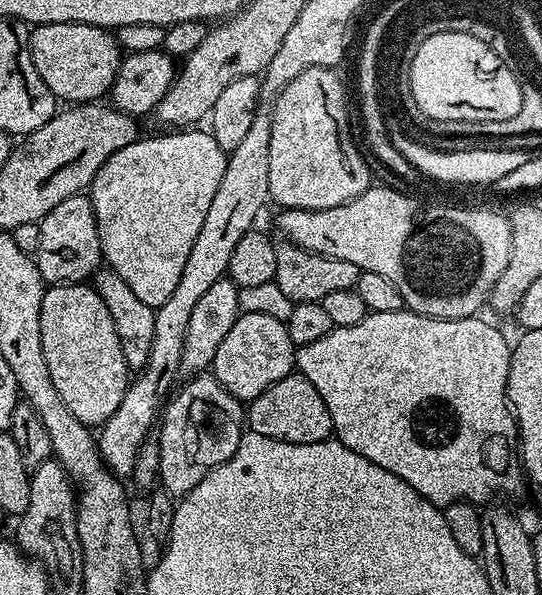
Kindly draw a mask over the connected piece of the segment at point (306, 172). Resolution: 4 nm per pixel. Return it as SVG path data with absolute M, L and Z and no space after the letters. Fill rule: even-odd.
M312 67L300 71L300 75L296 75L284 87L284 91L279 93L273 102L272 116L272 143L268 149L268 187L270 188L270 201L278 204L282 209L311 209L312 211L320 211L328 207L340 207L344 203L348 203L352 199L356 199L372 184L372 170L368 161L362 158L362 153L358 150L358 145L354 142L354 137L350 134L350 113L346 110L346 89L342 86L342 81L337 77L333 68L321 69L320 67Z

